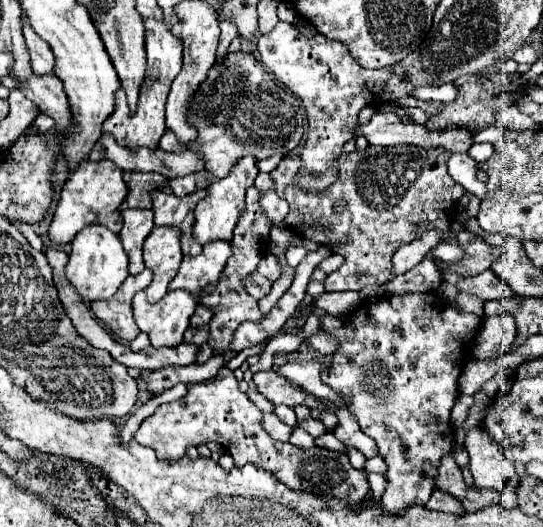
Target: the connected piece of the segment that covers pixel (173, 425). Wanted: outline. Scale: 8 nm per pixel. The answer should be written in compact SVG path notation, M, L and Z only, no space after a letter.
M223 366L219 374L207 382L189 384L189 392L185 398L169 404L161 404L155 414L151 414L135 432L135 440L141 446L149 446L157 452L157 458L175 464L185 456L189 446L201 446L211 440L219 442L235 460L237 468L243 468L247 462L275 474L287 488L291 490L309 490L315 496L323 496L323 488L327 488L329 498L347 502L355 506L369 492L369 482L365 472L355 470L349 464L347 454L331 452L319 446L301 450L289 442L275 442L261 428L261 410L239 390L239 384L233 372Z

